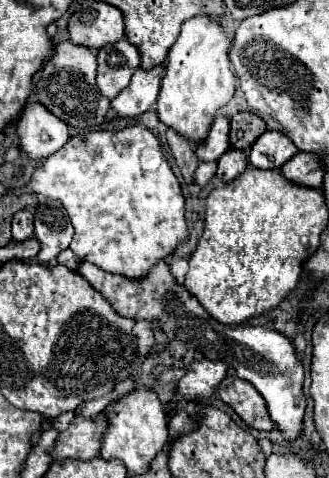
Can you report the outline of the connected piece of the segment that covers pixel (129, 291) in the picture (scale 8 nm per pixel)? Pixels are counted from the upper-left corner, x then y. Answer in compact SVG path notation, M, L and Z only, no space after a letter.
M167 259L157 261L151 267L149 275L145 275L141 281L107 273L89 261L83 261L77 271L111 303L111 307L121 317L127 317L133 321L145 319L149 323L157 323L169 339L183 341L185 345L193 347L209 361L217 361L217 355L219 355L219 359L227 367L235 369L235 375L239 379L249 381L261 393L261 397L265 399L269 417L271 421L275 421L277 429L281 431L281 437L285 441L301 437L301 425L303 425L303 413L305 413L303 365L299 357L295 355L293 343L287 337L283 337L281 333L269 327L221 325L211 315L205 313L199 301L195 301L195 297L181 283L177 283L177 279L171 275Z

